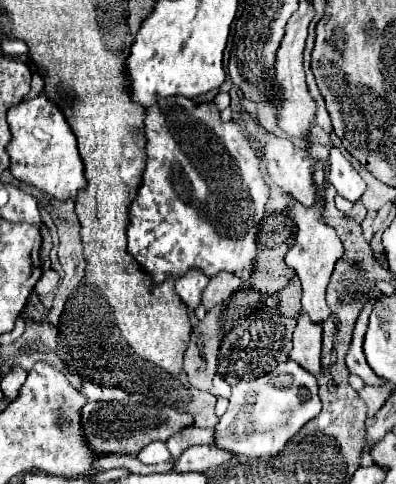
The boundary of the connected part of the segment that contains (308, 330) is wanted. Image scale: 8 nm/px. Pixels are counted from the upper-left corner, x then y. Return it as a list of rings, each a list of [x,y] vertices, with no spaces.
[[[299,315],[297,327],[293,331],[293,349],[289,359],[297,361],[311,375],[321,373],[321,325],[309,321],[309,317]]]

